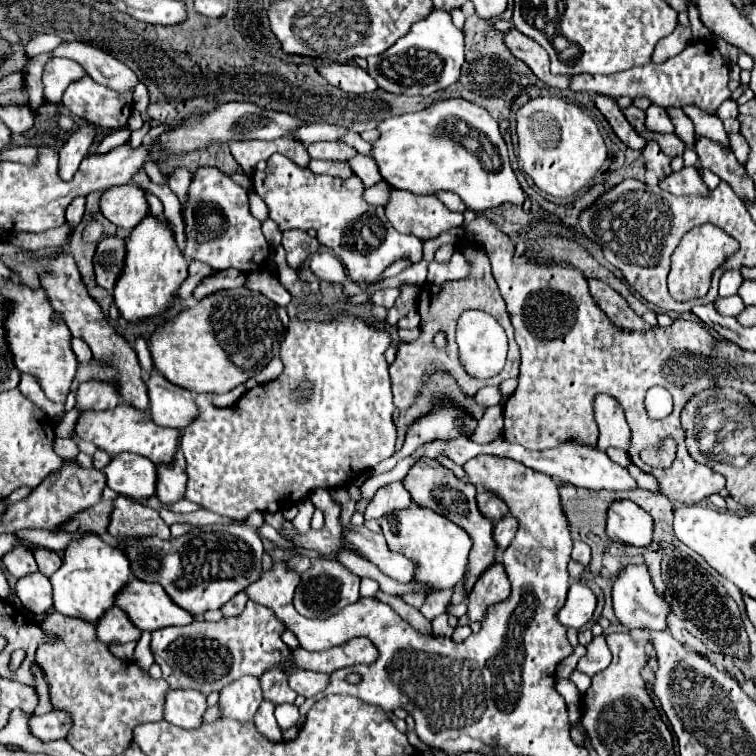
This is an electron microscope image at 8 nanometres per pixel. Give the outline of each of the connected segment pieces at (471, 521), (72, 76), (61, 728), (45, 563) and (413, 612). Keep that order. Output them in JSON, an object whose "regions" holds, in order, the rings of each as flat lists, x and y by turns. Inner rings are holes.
{"regions":[[[423,456,407,472,407,492,411,494,413,504,429,508,429,510,445,516,447,520,455,522,457,526,461,526,471,536,475,548,471,548,469,566,473,566,473,568,467,568,467,576,465,576,465,588,467,588,467,594,469,594,469,590,473,588,477,578,483,574,483,570,489,568,495,562,493,524,487,518,483,518,479,508,477,508,475,486,469,484,467,480,459,480,449,468,443,468,437,460,431,460,431,458]],[[49,58,49,62,45,64,45,72,43,72,43,84,45,84,45,98,49,102,59,102,65,88,71,82,81,80,81,76,85,76,87,72,73,60,69,58]],[[47,712,43,716,31,716,29,720,31,732,41,740,65,738,69,734,69,724,73,722,65,716,65,712]],[[35,546,33,548,33,556,35,556,35,562,39,566,39,570,45,574,45,576,51,576,57,566,61,566,61,558,55,550,49,550,45,546]],[[377,592,377,600,389,604,403,620,407,620,413,628,418,630,423,635,431,635,432,625,431,621,427,620,417,608,411,608,409,604,405,604,399,596,393,596,393,594,385,594,385,592]]]}

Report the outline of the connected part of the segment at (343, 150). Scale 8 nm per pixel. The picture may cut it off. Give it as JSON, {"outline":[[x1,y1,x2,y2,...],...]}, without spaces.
{"outline":[[317,142,317,144,309,144,307,150,309,150,311,158,317,158,317,160,339,160,339,162,351,160,357,154,357,150,347,146,345,142]]}

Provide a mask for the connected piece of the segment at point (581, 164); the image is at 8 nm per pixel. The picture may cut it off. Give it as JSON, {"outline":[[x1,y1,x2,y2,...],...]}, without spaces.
{"outline":[[539,96,539,98,529,100,517,110,515,122,517,122,515,130,517,130,517,140,519,140,519,160,523,164,523,170,533,178,539,190,547,192,553,198,569,198,581,192,583,188,587,188,591,184,591,178,595,176,595,172,603,166,607,158,607,148,595,120,583,108,571,102,565,102,561,98]]}

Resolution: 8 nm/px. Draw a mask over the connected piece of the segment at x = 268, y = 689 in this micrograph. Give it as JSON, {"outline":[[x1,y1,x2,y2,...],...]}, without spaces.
{"outline":[[273,668,269,672,265,672,261,678,261,690,263,690,263,698,277,704,287,704,287,702,295,702,297,694,291,692,291,688,287,686,287,678,279,668]]}

